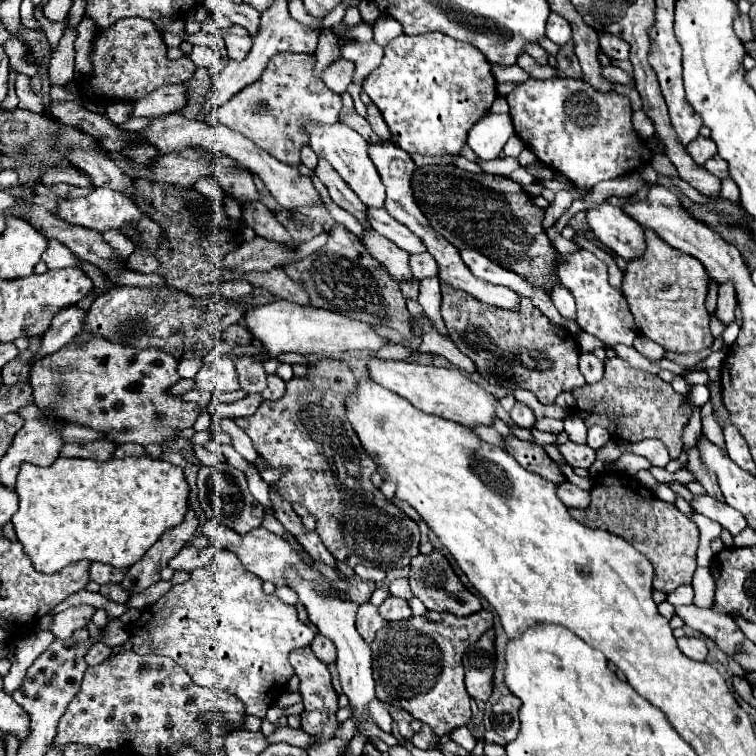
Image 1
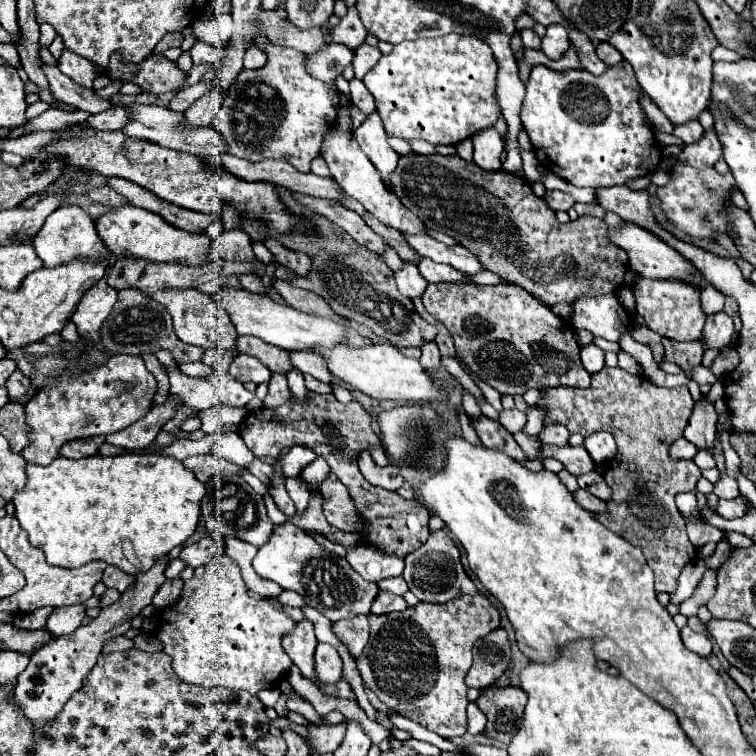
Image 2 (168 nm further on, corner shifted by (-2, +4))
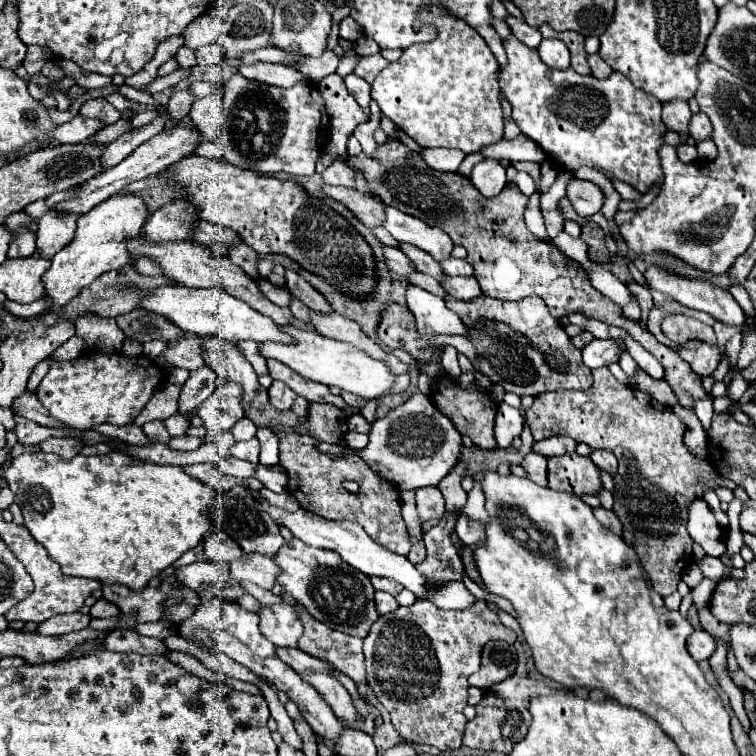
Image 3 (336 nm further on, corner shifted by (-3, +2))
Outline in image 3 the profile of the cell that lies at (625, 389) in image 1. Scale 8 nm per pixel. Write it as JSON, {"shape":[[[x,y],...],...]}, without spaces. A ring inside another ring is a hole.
{"shape":[[[607,367],[593,369],[593,387],[587,391],[567,391],[567,389],[555,389],[547,391],[535,397],[533,405],[527,411],[527,425],[533,433],[535,441],[553,437],[553,435],[565,435],[575,439],[577,443],[587,443],[591,449],[611,449],[615,457],[619,459],[615,481],[615,515],[623,523],[623,539],[637,551],[643,569],[649,575],[649,581],[653,589],[667,597],[677,591],[677,583],[681,581],[683,573],[693,563],[693,539],[689,537],[685,529],[687,521],[687,503],[693,497],[703,495],[703,483],[701,479],[713,479],[715,487],[733,487],[733,481],[713,473],[713,467],[709,461],[703,461],[695,455],[691,455],[683,445],[683,433],[685,425],[679,415],[675,415],[673,407],[659,403],[649,393],[643,393],[639,389],[633,389],[631,385],[625,385],[617,381]]]}

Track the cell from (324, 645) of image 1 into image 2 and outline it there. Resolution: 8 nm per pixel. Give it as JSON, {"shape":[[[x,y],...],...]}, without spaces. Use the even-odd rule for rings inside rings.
{"shape":[[[318,643],[314,653],[314,669],[320,685],[336,685],[342,679],[342,659],[332,645]]]}

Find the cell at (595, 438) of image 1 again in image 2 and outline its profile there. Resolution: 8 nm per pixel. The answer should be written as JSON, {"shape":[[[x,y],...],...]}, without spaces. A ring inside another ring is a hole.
{"shape":[[[598,431],[596,435],[586,437],[584,447],[596,465],[604,465],[610,459],[614,459],[614,455],[616,455],[616,441],[606,431]]]}

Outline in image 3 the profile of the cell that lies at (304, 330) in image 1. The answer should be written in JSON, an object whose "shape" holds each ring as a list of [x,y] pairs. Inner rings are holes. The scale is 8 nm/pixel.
{"shape":[[[183,285],[173,287],[159,287],[141,303],[143,309],[153,311],[181,327],[183,331],[195,333],[199,337],[217,335],[227,341],[243,341],[251,339],[257,343],[275,341],[275,343],[293,343],[293,337],[281,331],[281,327],[263,313],[257,313],[253,307],[249,307],[245,301],[225,293],[223,289],[185,289]]]}

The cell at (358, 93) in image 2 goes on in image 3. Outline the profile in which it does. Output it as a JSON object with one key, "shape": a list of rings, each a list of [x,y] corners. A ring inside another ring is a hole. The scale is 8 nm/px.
{"shape":[[[351,73],[351,75],[345,77],[345,85],[347,85],[347,91],[355,97],[355,101],[357,101],[363,109],[367,109],[369,103],[371,103],[371,97],[369,97],[371,85],[369,85],[365,79],[357,77],[355,73]]]}

